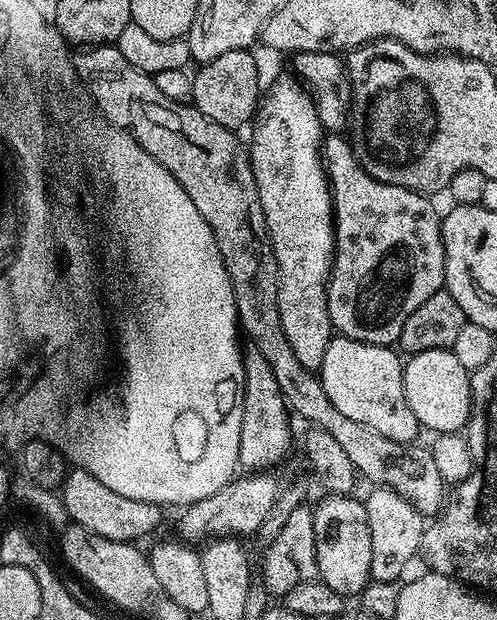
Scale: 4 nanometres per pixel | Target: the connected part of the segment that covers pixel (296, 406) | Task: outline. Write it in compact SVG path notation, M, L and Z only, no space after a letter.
M111 43L102 44L99 46L92 46L87 49L88 52L84 56L84 64L82 60L82 68L86 73L88 71L87 79L90 81L91 91L94 93L95 103L98 105L99 111L102 113L105 120L109 124L114 124L118 128L125 128L128 133L137 140L142 147L149 152L149 154L155 158L158 162L162 162L162 166L166 166L174 178L178 178L178 182L182 187L187 190L190 194L190 198L194 198L194 204L198 206L198 210L201 211L203 216L210 226L214 230L216 235L216 241L220 246L220 253L224 256L224 265L226 266L228 273L230 274L230 280L234 286L234 292L236 294L236 308L240 311L240 325L242 327L243 333L248 336L252 341L250 341L251 347L257 348L264 357L266 362L270 362L270 366L274 366L274 378L278 378L278 386L282 390L285 400L288 401L288 407L293 413L296 412L304 420L309 420L307 423L314 428L321 428L325 432L329 433L335 441L343 447L343 451L347 453L347 457L353 462L353 466L356 468L357 473L361 477L364 476L369 480L369 485L372 486L383 486L386 488L392 488L395 492L401 492L407 500L412 503L417 510L420 511L421 516L425 518L432 518L437 515L443 509L446 503L446 485L442 474L438 474L438 465L435 464L434 458L432 457L431 451L427 447L419 448L419 443L413 442L411 444L403 444L402 442L394 442L390 438L384 437L382 434L378 434L378 430L373 430L371 426L365 426L363 422L358 422L355 418L346 418L346 414L342 414L342 410L337 410L334 407L334 402L330 402L330 398L326 398L326 390L322 390L320 385L319 375L313 369L302 366L302 362L298 362L298 354L294 354L293 348L290 346L289 339L286 338L286 330L282 330L282 314L278 308L278 290L280 289L280 271L278 270L278 262L276 261L276 255L272 249L272 241L268 238L268 227L266 226L266 218L264 217L264 211L262 210L262 202L260 201L260 191L256 185L256 179L252 173L252 161L250 159L250 152L247 147L243 148L240 145L240 140L235 131L226 126L222 126L218 122L214 122L210 118L206 118L206 114L202 114L195 108L191 103L179 104L174 102L170 98L166 98L166 94L162 94L162 90L158 90L155 79L149 73L138 70L138 66L132 66L129 59L126 58L126 54L122 54L122 50L118 46L113 46Z

